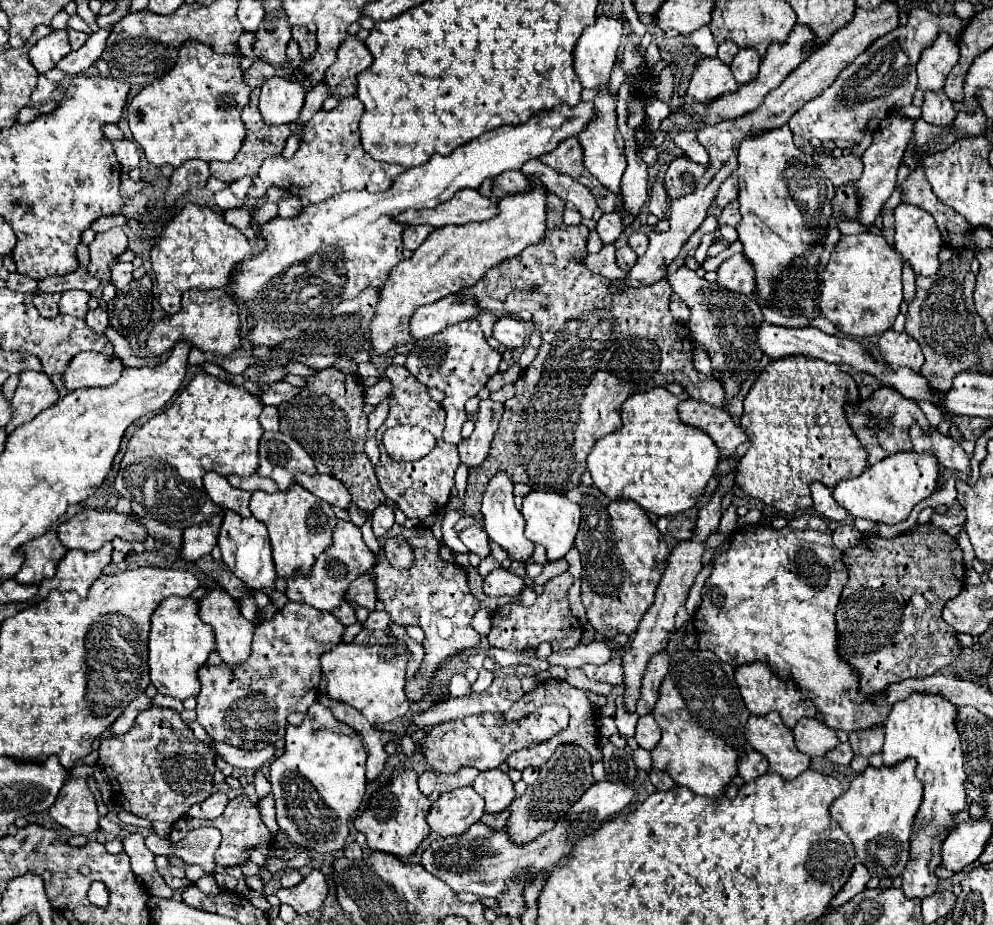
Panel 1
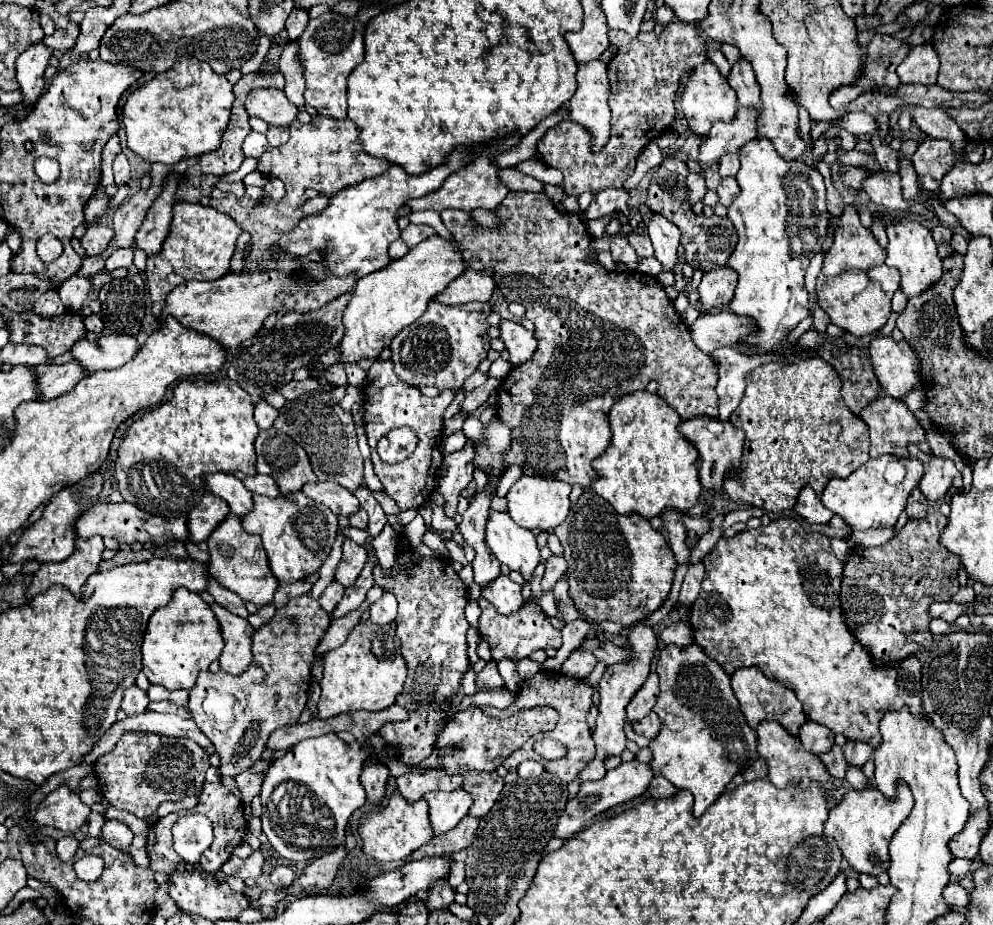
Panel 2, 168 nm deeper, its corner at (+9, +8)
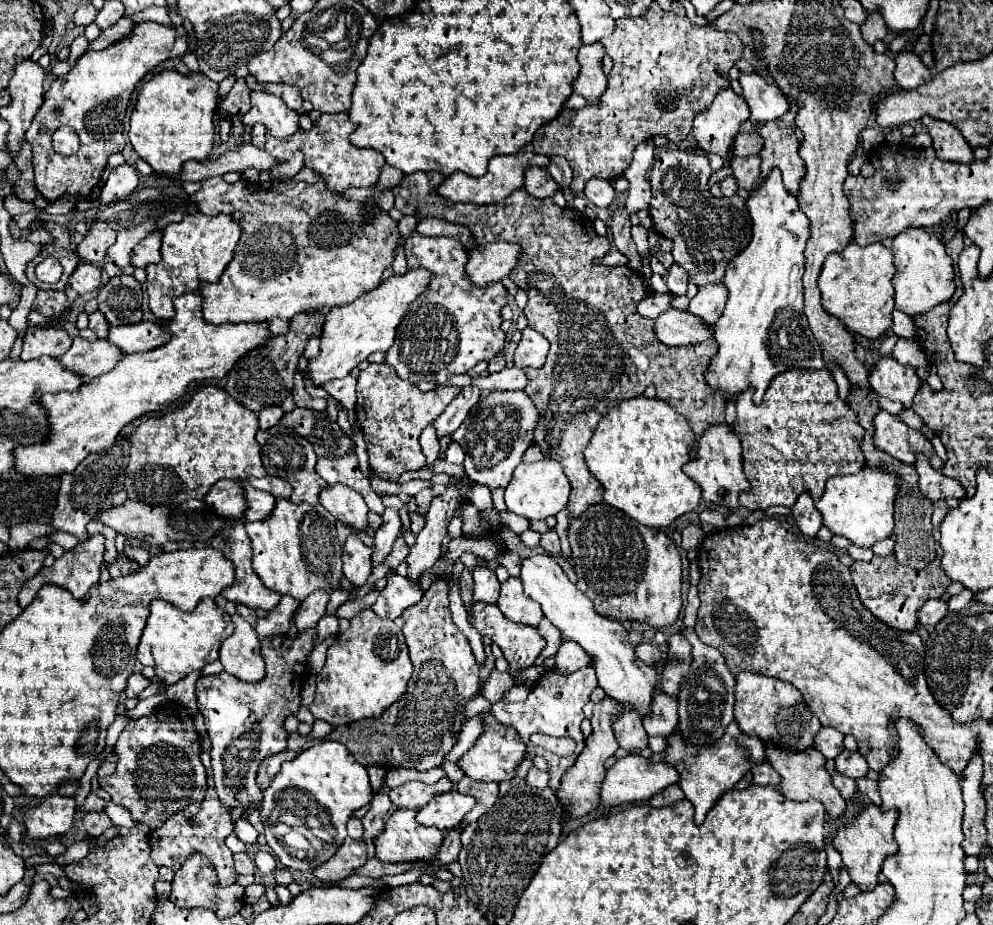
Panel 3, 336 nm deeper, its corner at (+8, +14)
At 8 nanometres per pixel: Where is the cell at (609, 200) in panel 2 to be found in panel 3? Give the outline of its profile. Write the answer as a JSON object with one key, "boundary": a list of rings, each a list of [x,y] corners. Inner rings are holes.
{"boundary":[[[588,180],[588,186],[584,188],[584,196],[590,204],[598,206],[598,208],[608,208],[610,202],[614,200],[614,188],[610,186],[608,180]]]}

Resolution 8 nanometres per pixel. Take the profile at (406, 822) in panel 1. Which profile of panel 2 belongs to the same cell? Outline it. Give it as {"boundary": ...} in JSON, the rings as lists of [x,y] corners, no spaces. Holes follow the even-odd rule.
{"boundary":[[[395,790],[387,802],[387,806],[377,806],[371,812],[363,814],[359,820],[359,836],[363,840],[363,852],[379,862],[405,860],[409,854],[433,838],[433,830],[429,824],[429,806],[425,800],[417,800],[415,804],[403,800],[399,790]]]}

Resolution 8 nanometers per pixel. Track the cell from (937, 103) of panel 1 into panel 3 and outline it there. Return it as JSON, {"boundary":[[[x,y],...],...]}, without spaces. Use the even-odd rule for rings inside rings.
{"boundary":[[[922,118],[922,124],[928,128],[928,134],[934,140],[936,156],[944,162],[958,162],[958,164],[970,164],[974,162],[972,148],[964,140],[964,136],[950,126],[948,122],[934,120],[934,118]]]}

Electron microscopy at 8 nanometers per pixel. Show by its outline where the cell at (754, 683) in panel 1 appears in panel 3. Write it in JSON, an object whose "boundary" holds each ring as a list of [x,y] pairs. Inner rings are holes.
{"boundary":[[[740,672],[736,676],[734,718],[744,734],[758,736],[776,748],[792,752],[804,752],[808,748],[814,748],[814,736],[822,728],[820,720],[808,710],[804,698],[792,684],[752,672]]]}

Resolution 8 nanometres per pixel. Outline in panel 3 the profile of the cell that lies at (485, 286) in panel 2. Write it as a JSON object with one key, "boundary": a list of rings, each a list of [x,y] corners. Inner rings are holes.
{"boundary":[[[492,242],[486,246],[478,246],[470,250],[466,272],[474,284],[486,286],[488,282],[498,282],[508,276],[516,266],[520,254],[520,246],[512,242]]]}

